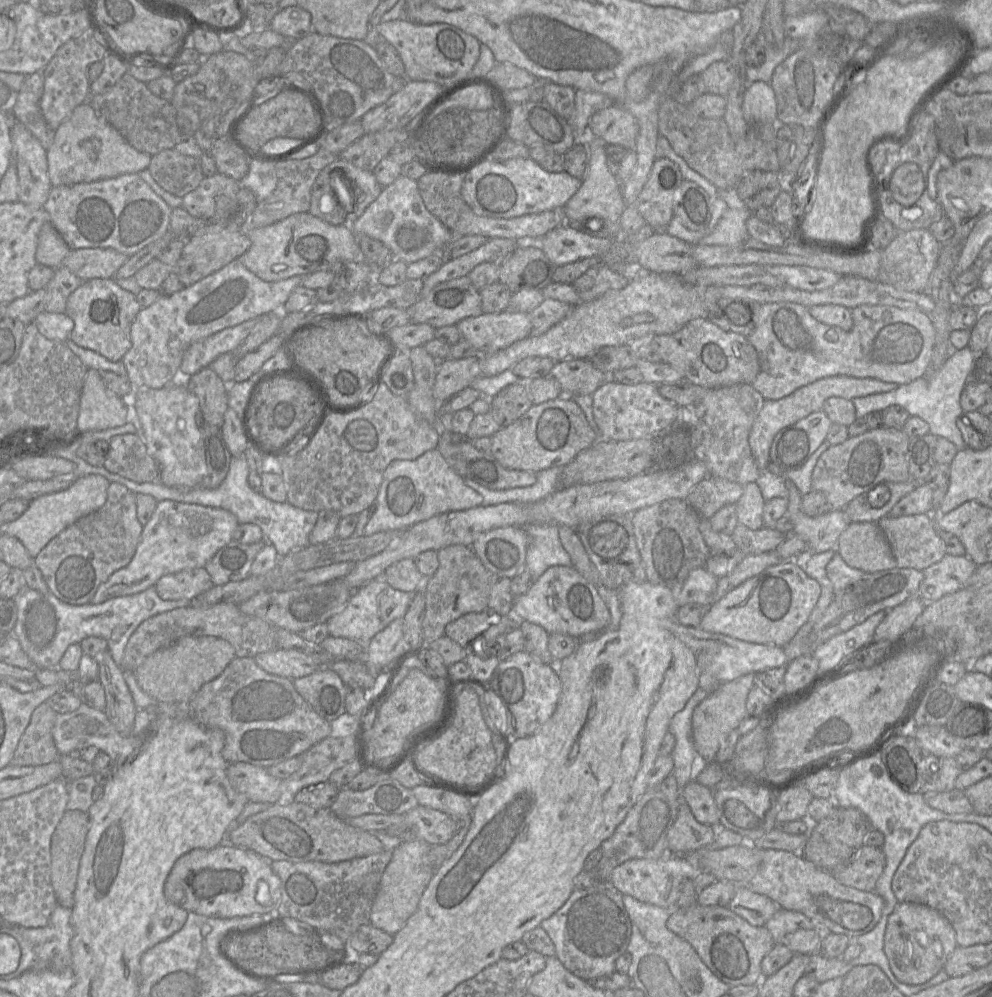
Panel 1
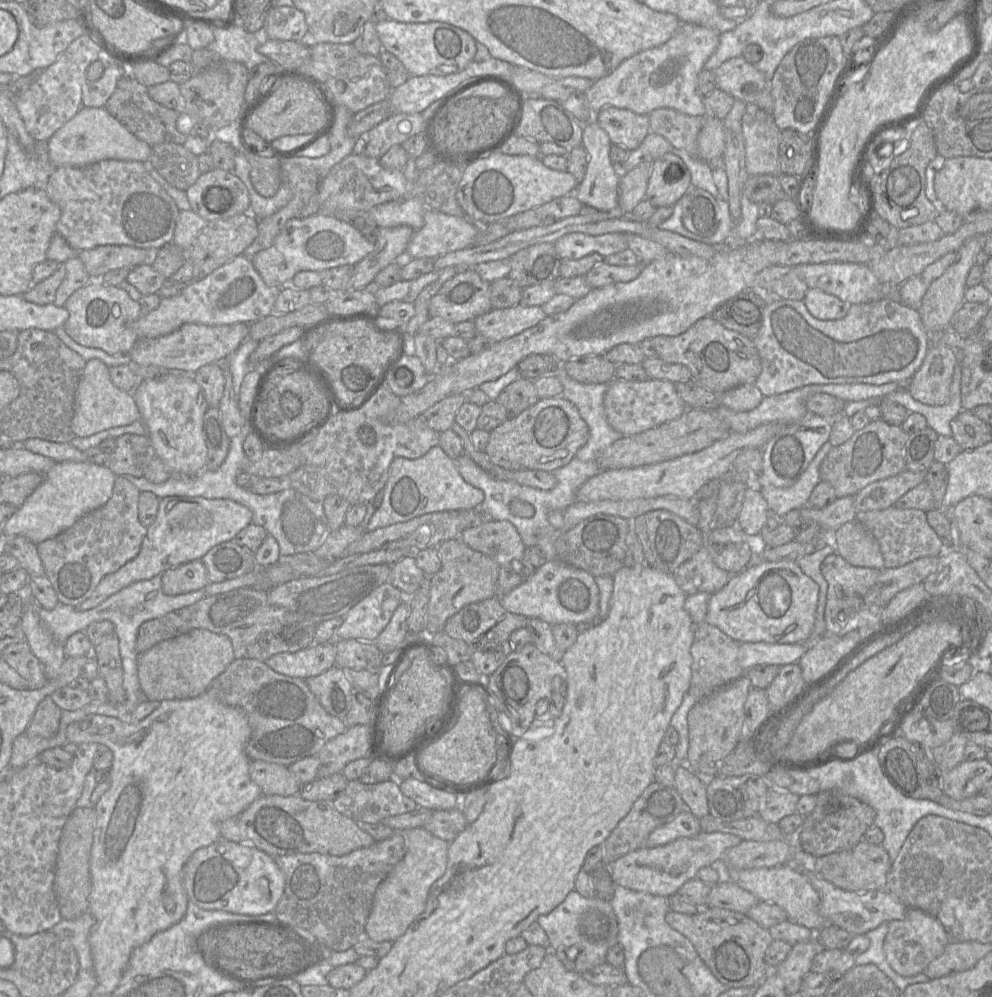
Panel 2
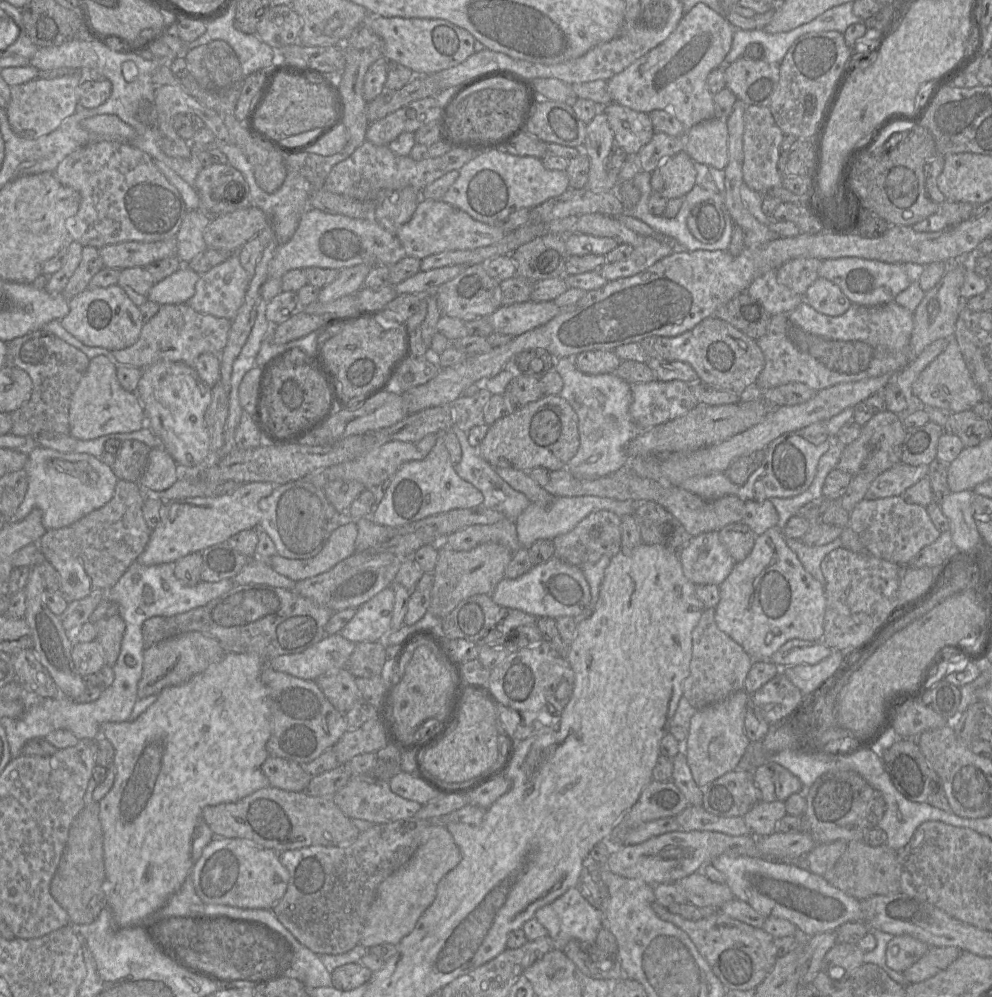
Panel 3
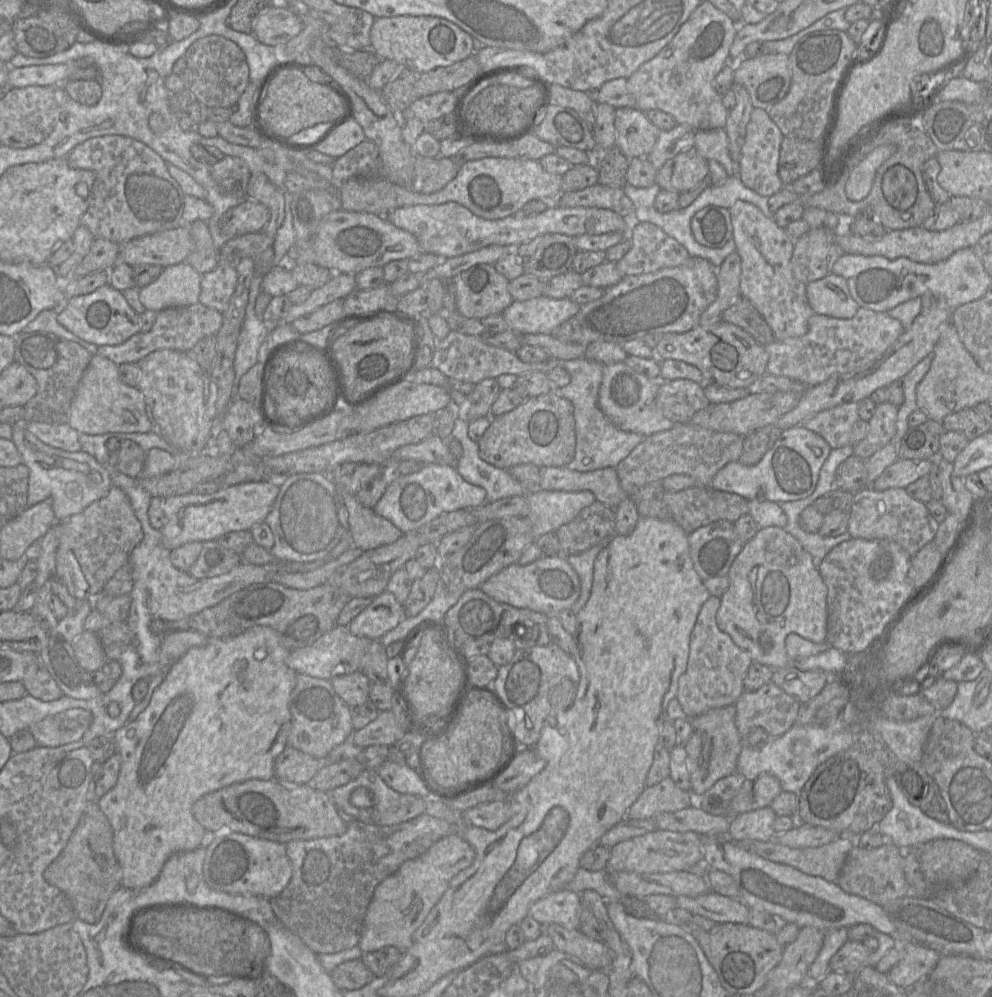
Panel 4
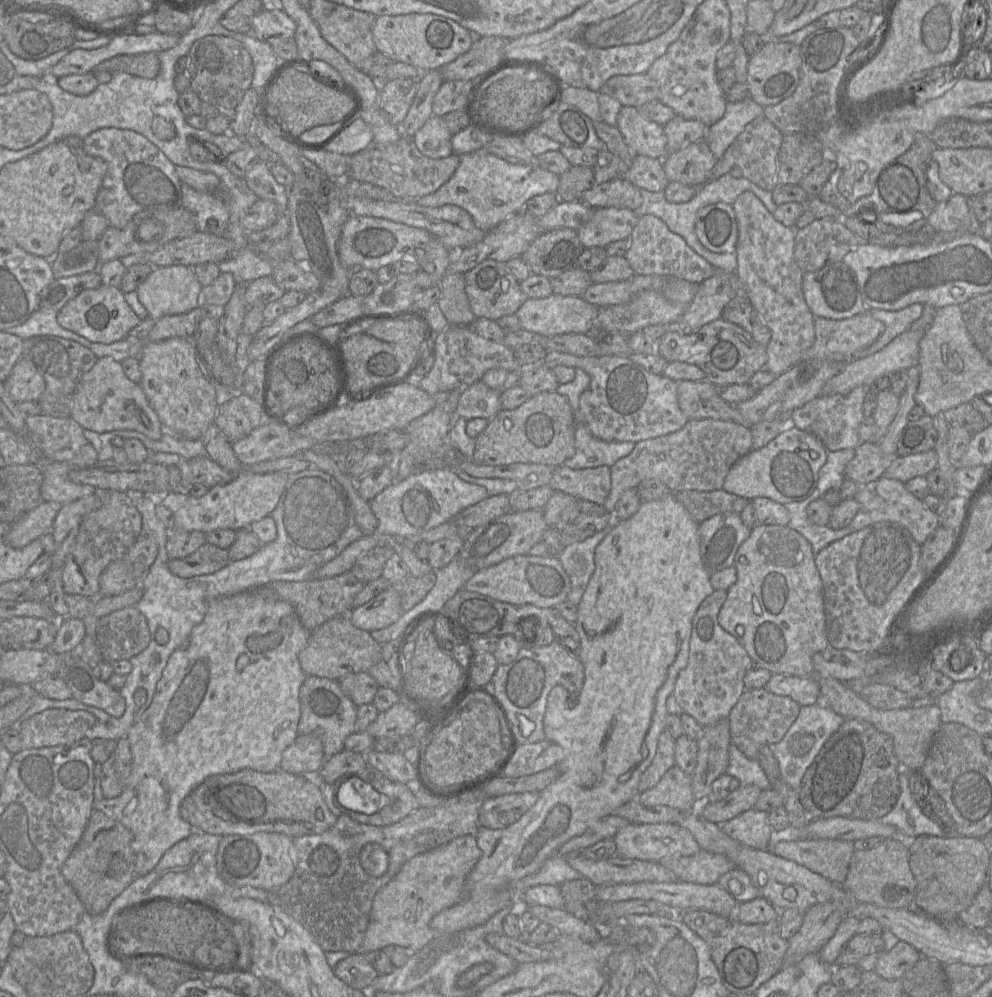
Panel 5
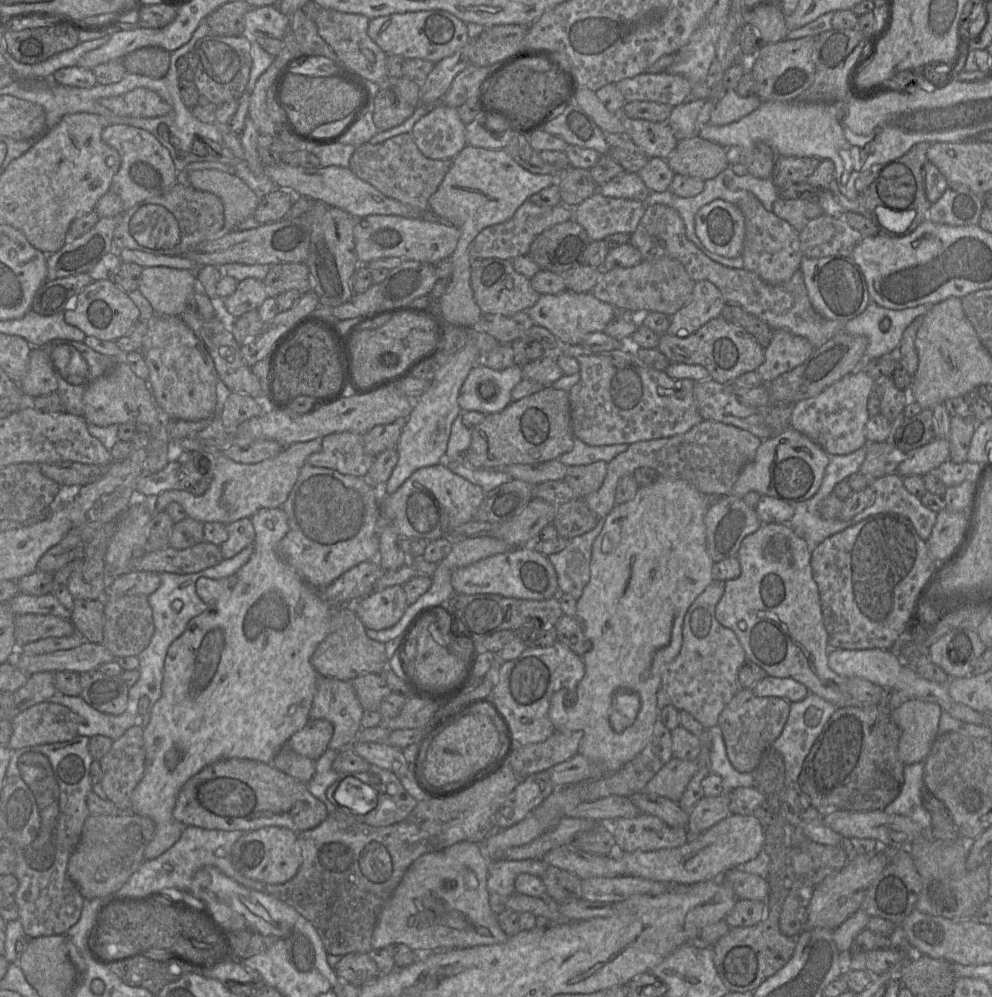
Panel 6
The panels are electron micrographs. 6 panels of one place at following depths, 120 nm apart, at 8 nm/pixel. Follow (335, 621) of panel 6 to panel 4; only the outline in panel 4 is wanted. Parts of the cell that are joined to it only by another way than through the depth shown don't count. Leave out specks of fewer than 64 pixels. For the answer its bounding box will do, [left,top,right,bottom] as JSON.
[285,625,372,680]

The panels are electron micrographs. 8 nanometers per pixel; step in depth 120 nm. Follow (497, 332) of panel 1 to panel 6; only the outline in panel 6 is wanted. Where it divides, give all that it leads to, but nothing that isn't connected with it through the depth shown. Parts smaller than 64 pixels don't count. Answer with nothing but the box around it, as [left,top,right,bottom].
[527,291,617,345]

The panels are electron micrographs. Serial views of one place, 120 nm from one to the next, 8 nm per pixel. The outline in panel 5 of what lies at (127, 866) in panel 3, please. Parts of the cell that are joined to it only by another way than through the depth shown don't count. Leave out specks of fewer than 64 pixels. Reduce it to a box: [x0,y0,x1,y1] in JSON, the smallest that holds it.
[93,588,311,877]

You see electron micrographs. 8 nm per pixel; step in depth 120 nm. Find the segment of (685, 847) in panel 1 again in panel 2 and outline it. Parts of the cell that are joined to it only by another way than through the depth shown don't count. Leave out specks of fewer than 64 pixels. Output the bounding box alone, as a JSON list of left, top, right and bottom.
[646,809,700,847]

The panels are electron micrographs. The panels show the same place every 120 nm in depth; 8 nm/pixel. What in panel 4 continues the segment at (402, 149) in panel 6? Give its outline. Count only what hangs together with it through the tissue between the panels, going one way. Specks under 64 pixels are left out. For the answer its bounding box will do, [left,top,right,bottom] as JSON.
[411,153,460,194]

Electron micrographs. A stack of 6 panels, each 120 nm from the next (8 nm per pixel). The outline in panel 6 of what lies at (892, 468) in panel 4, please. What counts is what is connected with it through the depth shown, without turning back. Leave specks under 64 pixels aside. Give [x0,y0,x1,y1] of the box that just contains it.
[897,438,950,477]

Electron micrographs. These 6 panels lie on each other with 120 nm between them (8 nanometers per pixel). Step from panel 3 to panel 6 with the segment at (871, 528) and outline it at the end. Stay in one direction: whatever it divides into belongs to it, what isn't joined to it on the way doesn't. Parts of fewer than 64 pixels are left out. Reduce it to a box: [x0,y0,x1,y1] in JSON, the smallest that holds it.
[853,472,937,540]

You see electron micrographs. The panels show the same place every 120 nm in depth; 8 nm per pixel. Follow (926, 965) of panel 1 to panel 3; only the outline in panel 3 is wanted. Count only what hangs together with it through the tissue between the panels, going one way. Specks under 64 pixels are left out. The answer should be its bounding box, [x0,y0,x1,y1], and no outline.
[886,936,929,973]

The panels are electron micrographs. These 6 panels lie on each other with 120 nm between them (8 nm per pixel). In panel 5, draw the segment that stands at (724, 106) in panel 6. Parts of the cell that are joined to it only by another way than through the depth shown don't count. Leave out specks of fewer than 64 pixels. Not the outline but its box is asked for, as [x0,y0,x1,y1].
[705,97,764,160]

